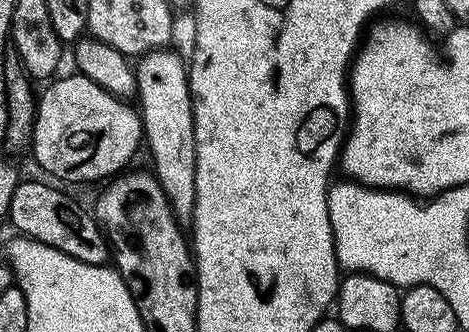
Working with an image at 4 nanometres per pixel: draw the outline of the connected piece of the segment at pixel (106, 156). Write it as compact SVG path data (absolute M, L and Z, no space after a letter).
M63 75L54 78L36 100L31 142L34 161L47 174L54 175L54 180L65 183L105 181L124 172L132 164L129 162L137 146L143 143L138 108L128 107L124 98L112 95L85 75Z

